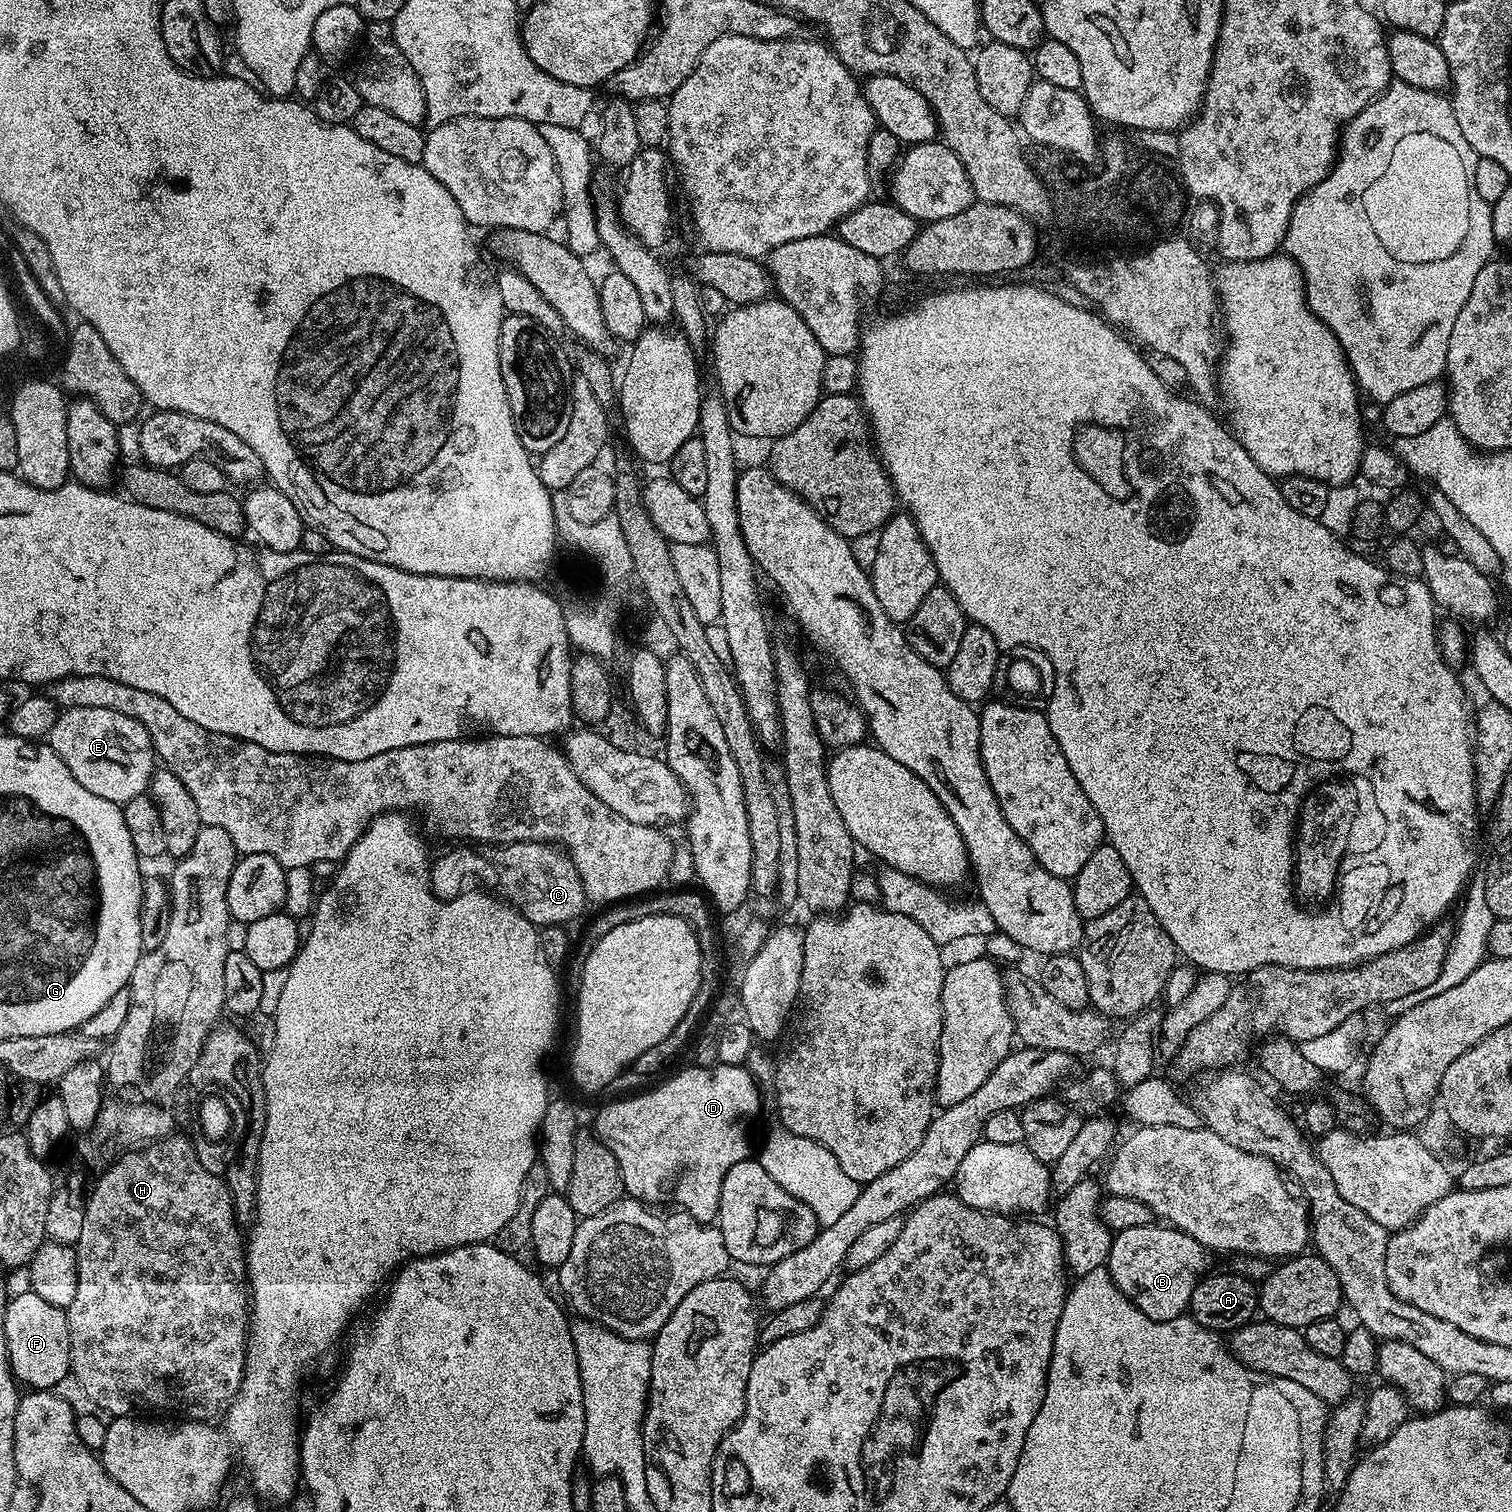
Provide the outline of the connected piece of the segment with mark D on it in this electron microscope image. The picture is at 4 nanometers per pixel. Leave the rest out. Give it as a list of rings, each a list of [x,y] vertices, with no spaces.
[[[738,1064],[689,1067],[673,1080],[658,1085],[653,1092],[606,1105],[596,1116],[594,1133],[617,1159],[623,1191],[631,1199],[639,1200],[645,1206],[672,1204],[668,1206],[689,1212],[698,1222],[712,1224],[722,1198],[722,1182],[726,1174],[730,1174],[730,1166],[749,1159],[748,1120],[754,1119],[760,1112],[760,1088],[747,1072],[747,1067]]]

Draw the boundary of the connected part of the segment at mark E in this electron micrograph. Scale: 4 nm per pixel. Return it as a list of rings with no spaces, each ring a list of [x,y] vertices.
[[[98,707],[63,709],[51,728],[48,743],[86,790],[121,806],[147,791],[156,769],[149,732],[136,719],[116,710]]]

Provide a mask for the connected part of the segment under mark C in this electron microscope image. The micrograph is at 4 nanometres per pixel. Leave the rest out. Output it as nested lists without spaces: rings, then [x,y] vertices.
[[[546,844],[523,845],[524,857],[521,858],[520,864],[516,865],[499,864],[496,860],[484,860],[479,864],[464,848],[467,847],[456,846],[453,852],[448,852],[437,860],[435,857],[431,865],[430,887],[439,900],[452,900],[455,896],[462,895],[465,890],[475,889],[476,875],[481,872],[493,884],[491,887],[495,895],[520,911],[531,924],[544,930],[567,925],[567,920],[582,915],[584,904],[589,903],[584,892],[584,883],[574,862],[568,853],[559,847]]]

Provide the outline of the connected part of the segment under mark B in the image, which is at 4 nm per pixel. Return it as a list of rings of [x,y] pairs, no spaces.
[[[1138,1222],[1133,1228],[1115,1233],[1111,1238],[1112,1245],[1108,1248],[1108,1261],[1106,1267],[1112,1276],[1112,1283],[1118,1286],[1118,1290],[1129,1302],[1142,1314],[1151,1320],[1173,1320],[1185,1315],[1192,1303],[1192,1295],[1201,1280],[1204,1279],[1208,1268],[1209,1249],[1202,1247],[1194,1238],[1190,1238],[1185,1232],[1171,1226],[1161,1226],[1156,1222]]]

